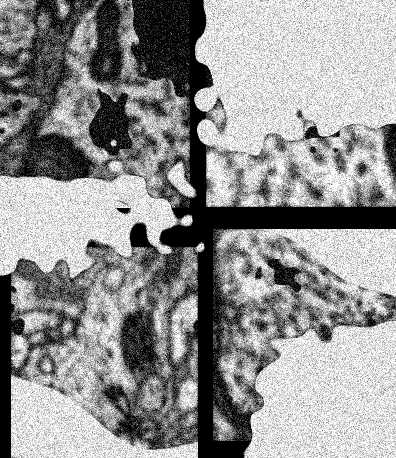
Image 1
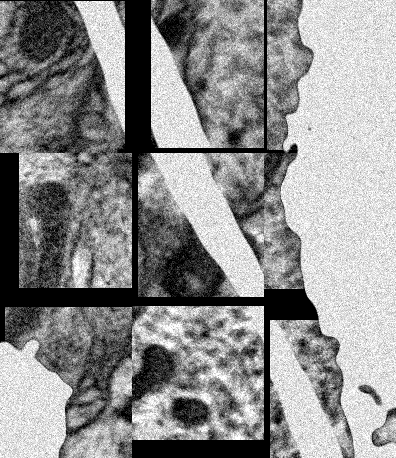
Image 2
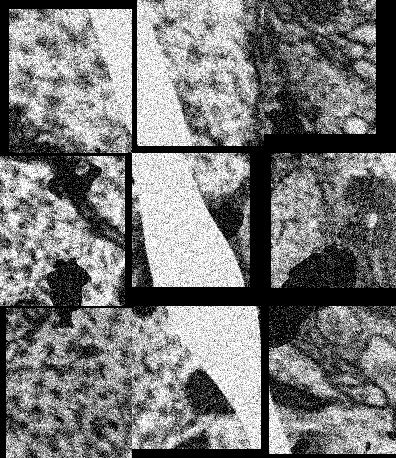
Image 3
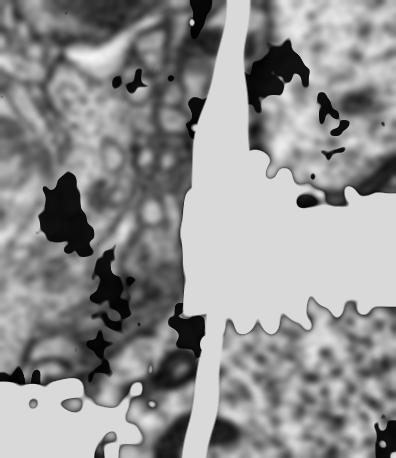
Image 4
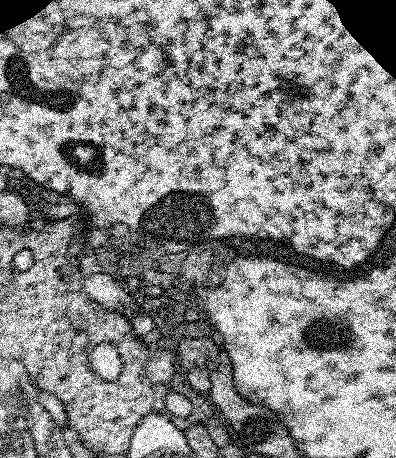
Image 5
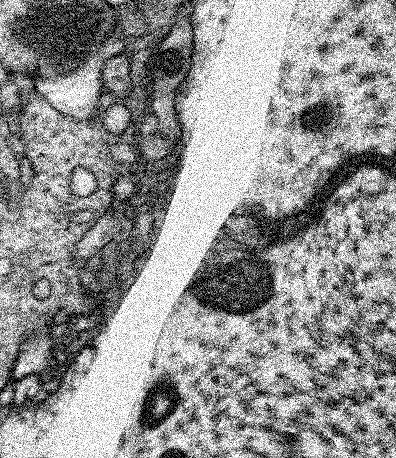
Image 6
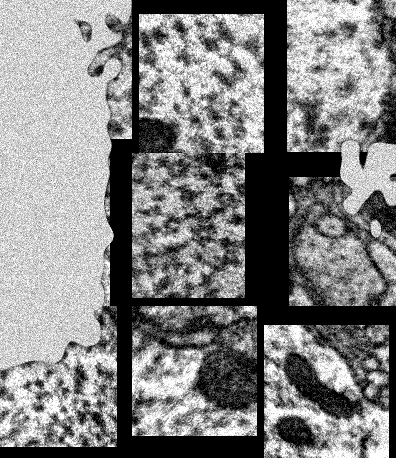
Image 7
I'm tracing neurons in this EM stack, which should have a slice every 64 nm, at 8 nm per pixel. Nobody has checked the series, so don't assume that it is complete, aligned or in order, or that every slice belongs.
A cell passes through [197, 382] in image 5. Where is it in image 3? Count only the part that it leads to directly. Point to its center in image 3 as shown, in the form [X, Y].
[271, 72]

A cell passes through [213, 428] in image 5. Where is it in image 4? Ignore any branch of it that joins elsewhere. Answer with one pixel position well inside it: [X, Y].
[181, 23]

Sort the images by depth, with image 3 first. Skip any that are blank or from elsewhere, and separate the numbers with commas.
3, 2, 7, 1, 4, 6, 5

